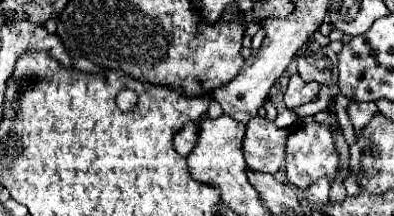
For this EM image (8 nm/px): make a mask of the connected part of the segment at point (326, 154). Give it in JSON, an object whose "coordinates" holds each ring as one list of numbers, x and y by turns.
{"coordinates":[[311,122,307,126,301,126,297,132,293,132,287,140,287,160,285,160,285,174,293,186,299,190,307,190,317,178,321,176,337,176,337,154,335,154,335,140,327,124]]}

